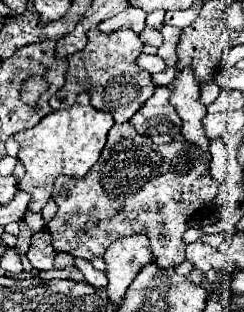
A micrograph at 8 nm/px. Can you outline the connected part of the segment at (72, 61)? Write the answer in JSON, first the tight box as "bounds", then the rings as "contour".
{"bounds":[49,28,155,122],"contour":[[[93,28],[87,34],[89,42],[81,54],[73,54],[67,58],[67,76],[65,76],[65,86],[49,100],[49,106],[53,110],[69,108],[77,94],[87,92],[91,96],[91,106],[97,110],[109,112],[115,122],[129,122],[131,116],[145,104],[147,98],[151,98],[155,84],[151,82],[151,74],[141,70],[135,60],[143,52],[143,42],[139,36],[127,28],[117,30],[113,34],[99,32],[99,28]]]}

